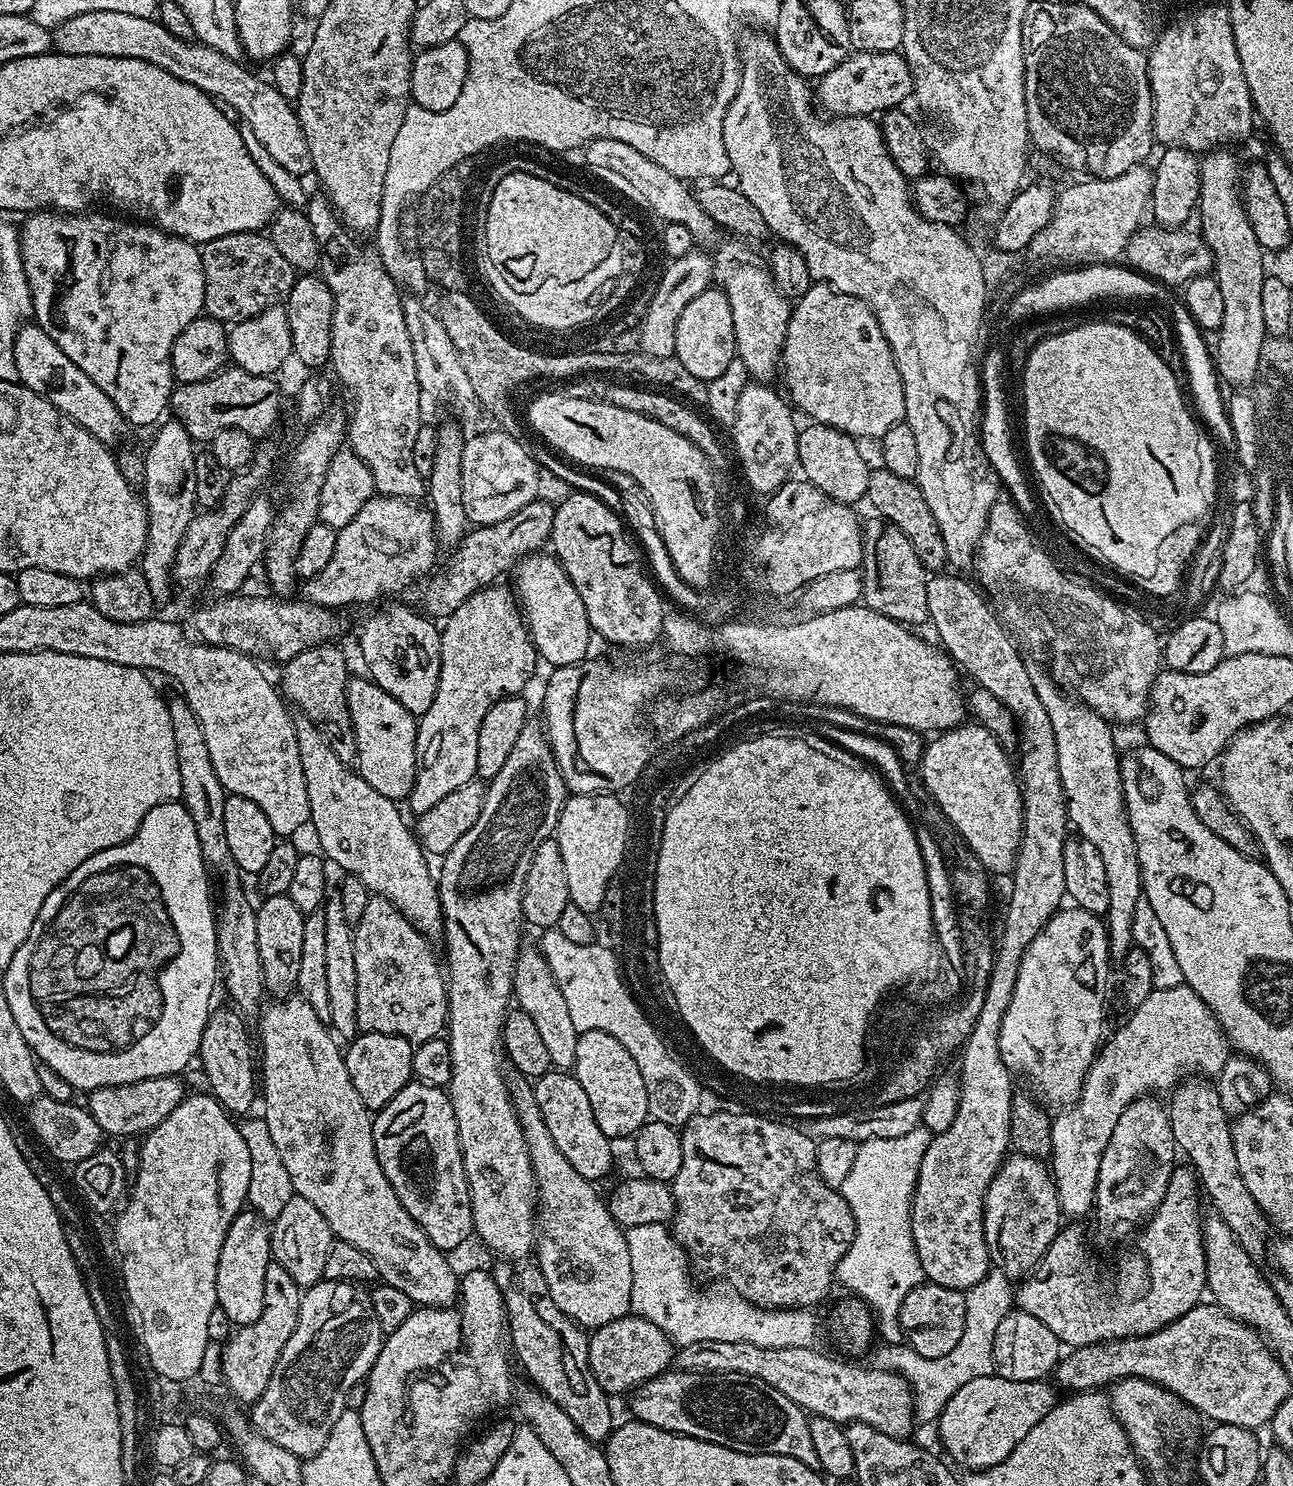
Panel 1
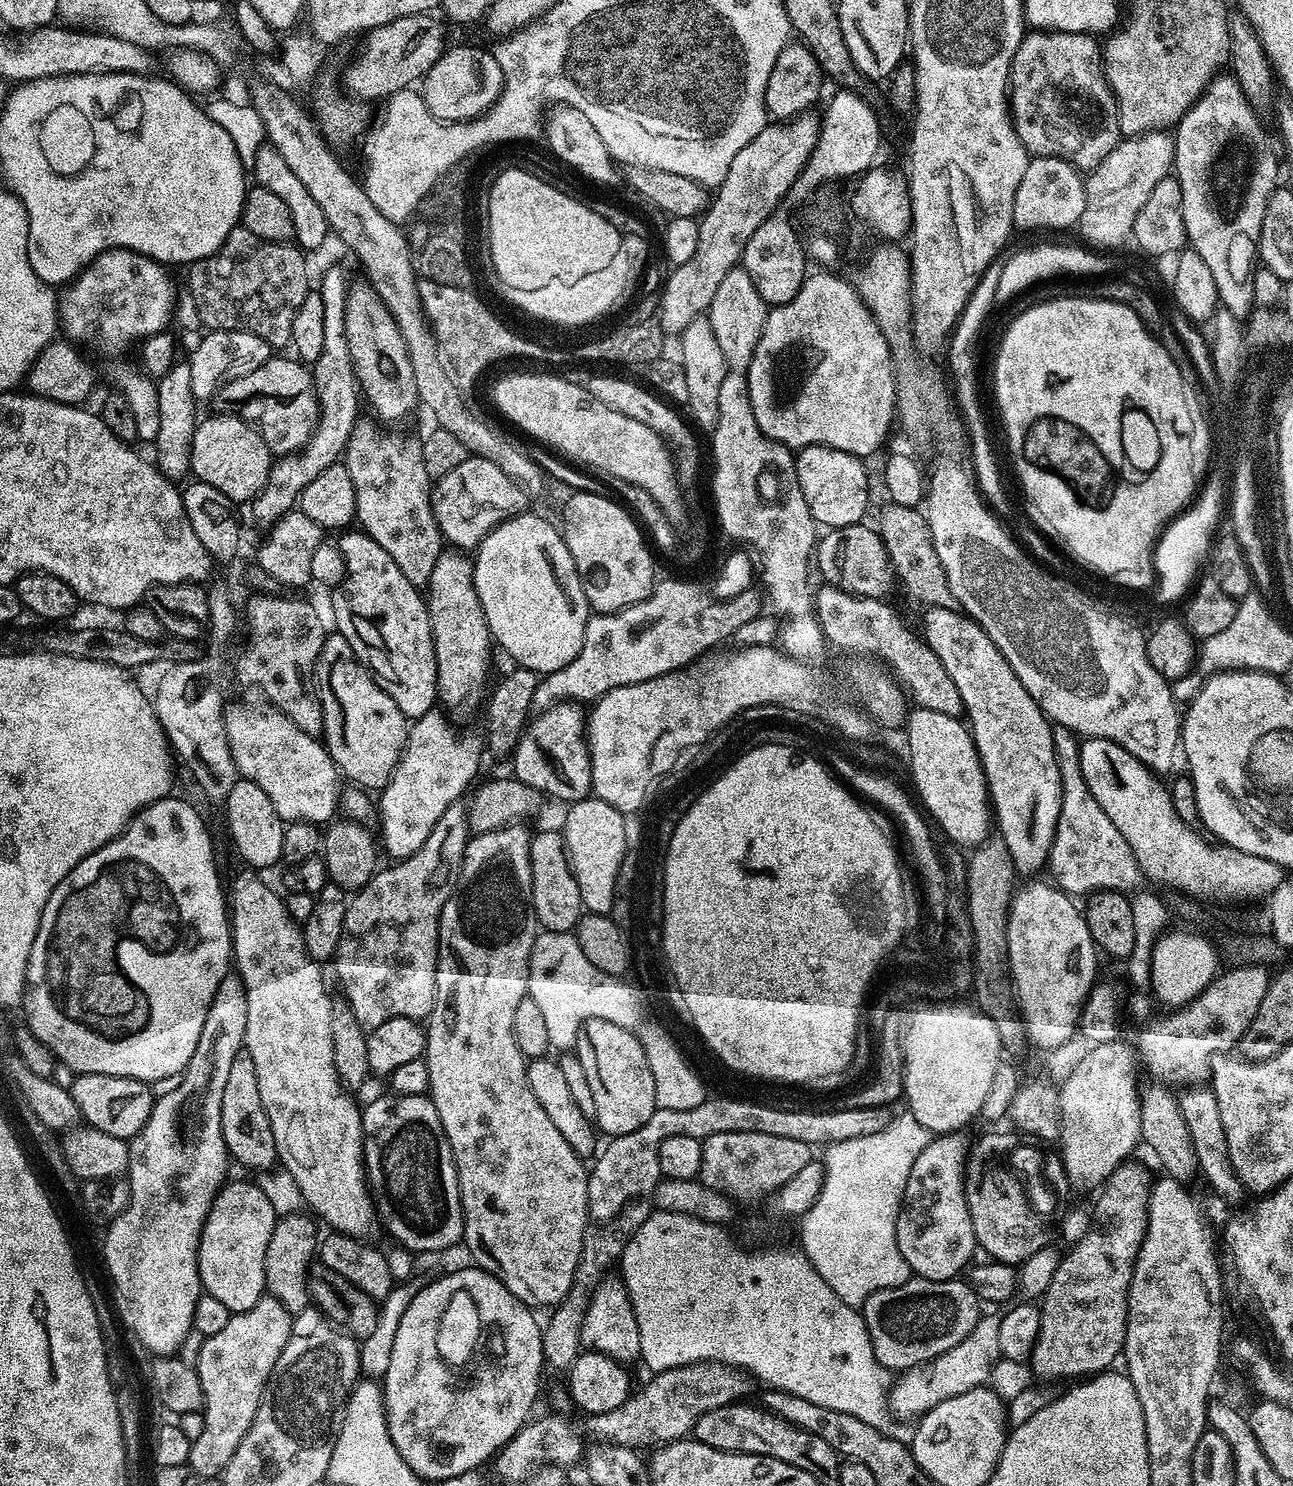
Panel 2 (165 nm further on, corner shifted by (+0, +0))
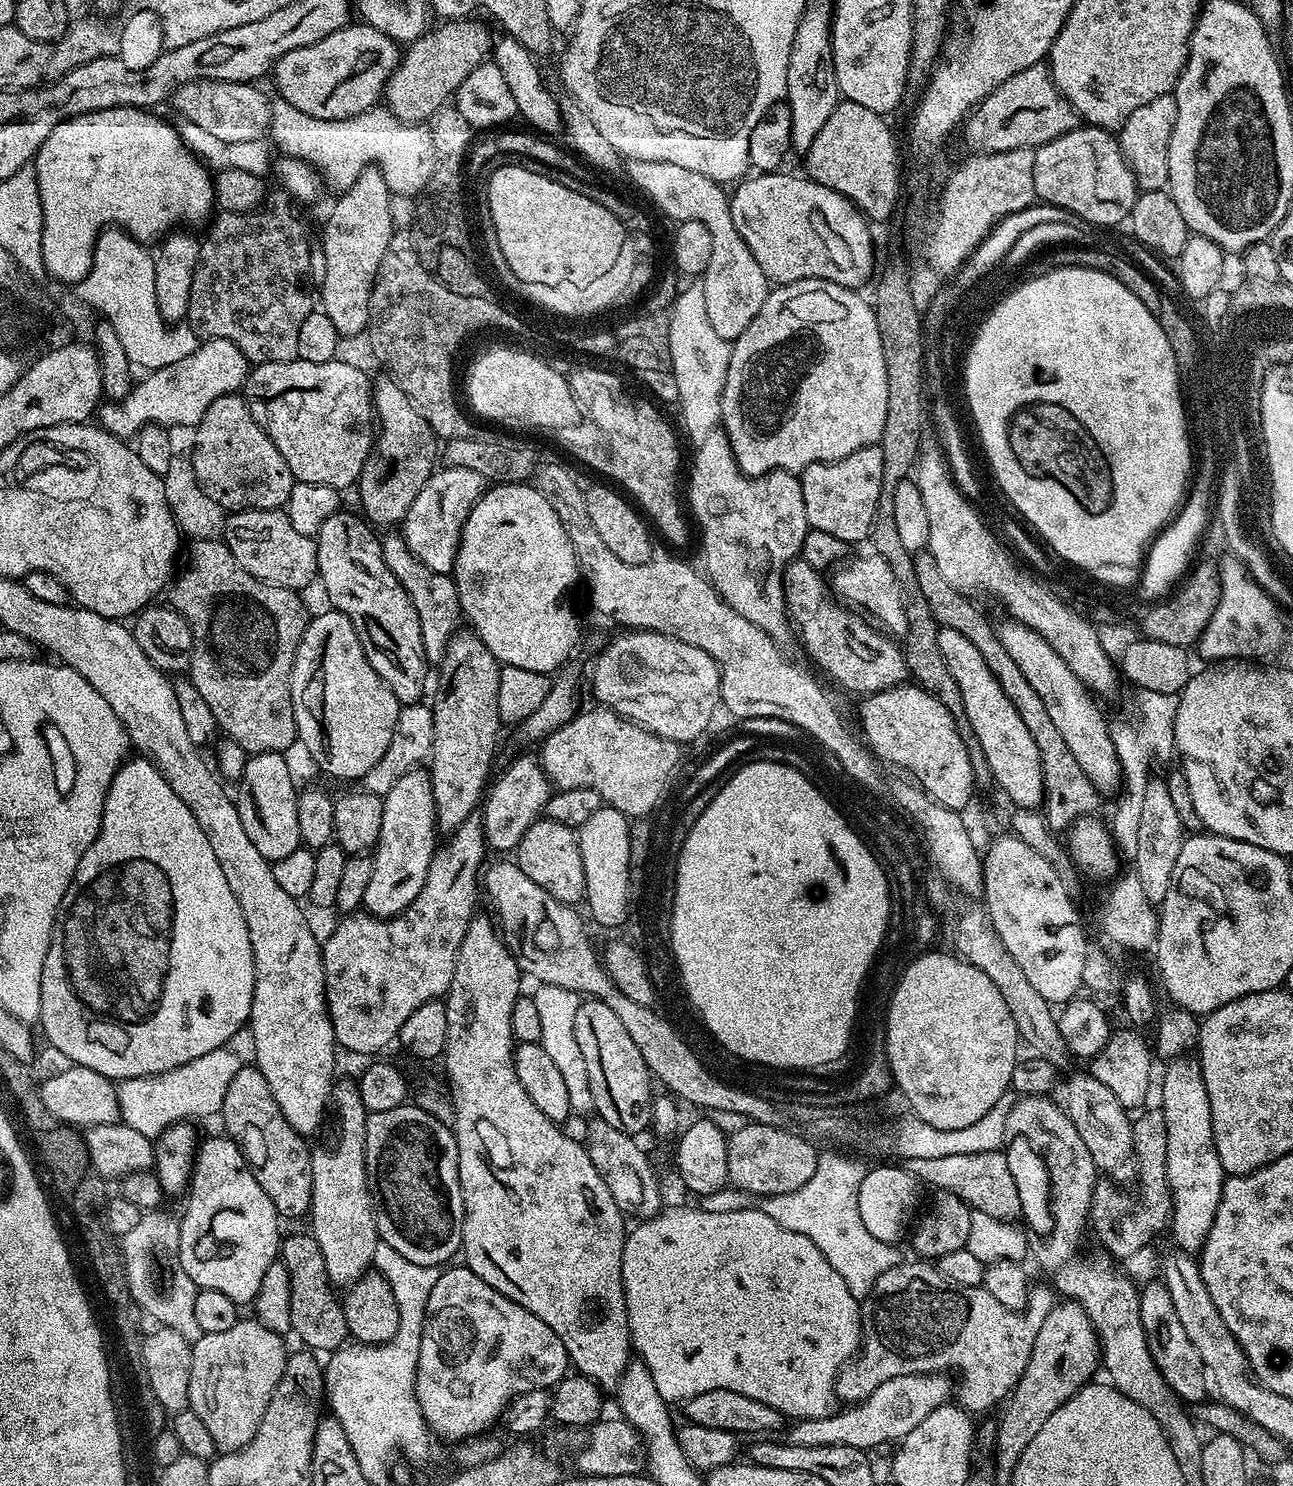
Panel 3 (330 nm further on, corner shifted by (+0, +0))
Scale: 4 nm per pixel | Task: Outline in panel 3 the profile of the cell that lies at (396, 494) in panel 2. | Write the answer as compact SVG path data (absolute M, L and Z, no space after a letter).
M403 535L383 537L380 549L384 555L386 566L390 566L390 574L394 574L394 578L398 578L402 590L406 590L406 594L414 606L414 614L418 614L424 656L430 662L443 660L450 638L462 624L460 599L455 579L449 574L438 574L434 570L430 570L430 566L418 562L418 558L414 558L414 554L406 546Z

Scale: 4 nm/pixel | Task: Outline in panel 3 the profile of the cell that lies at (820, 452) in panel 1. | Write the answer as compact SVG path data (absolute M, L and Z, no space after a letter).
M878 446L863 448L829 464L812 464L799 477L809 529L834 534L845 542L869 539L882 485L882 450Z

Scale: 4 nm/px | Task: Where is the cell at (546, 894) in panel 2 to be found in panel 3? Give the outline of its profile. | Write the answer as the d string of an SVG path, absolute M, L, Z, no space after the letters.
M547 818L535 820L516 843L514 861L523 874L558 902L576 906L584 900L586 870L582 870L582 850L577 829Z

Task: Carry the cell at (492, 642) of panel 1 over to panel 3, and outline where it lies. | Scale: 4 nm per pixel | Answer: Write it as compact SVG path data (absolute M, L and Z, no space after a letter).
M423 767L412 768L390 786L382 799L382 830L371 853L372 873L362 908L369 916L391 918L418 898L418 890L426 882L432 855L438 847L432 777Z

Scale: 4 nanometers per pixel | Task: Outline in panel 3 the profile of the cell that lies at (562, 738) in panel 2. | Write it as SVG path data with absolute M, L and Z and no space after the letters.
M535 755L520 756L500 777L491 781L482 800L484 813L484 838L489 849L511 853L516 843L526 834L526 830L535 820L541 819L548 797L554 789L548 783L548 775Z

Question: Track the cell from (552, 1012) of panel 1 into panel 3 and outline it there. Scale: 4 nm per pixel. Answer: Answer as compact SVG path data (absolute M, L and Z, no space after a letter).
M592 1118L588 1124L586 1147L590 1154L590 1162L594 1162L594 1170L602 1174L602 1182L606 1182L614 1202L618 1202L625 1217L640 1216L636 1218L645 1221L660 1215L662 1211L660 1180L656 1177L647 1154L632 1140L635 1139L629 1133L610 1126L610 1122L605 1120Z

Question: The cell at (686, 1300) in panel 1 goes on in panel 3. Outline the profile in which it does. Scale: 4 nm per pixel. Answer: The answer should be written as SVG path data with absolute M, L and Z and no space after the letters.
M702 1206L665 1207L660 1215L637 1225L633 1232L631 1229L625 1235L622 1250L622 1282L628 1325L632 1331L633 1349L638 1353L639 1359L644 1361L646 1370L650 1370L650 1378L654 1378L658 1394L662 1394L669 1405L679 1405L698 1394L706 1394L706 1390L734 1390L734 1394L766 1402L766 1406L784 1413L785 1417L793 1421L826 1418L837 1411L836 1380L840 1377L840 1371L857 1355L860 1347L861 1301L850 1294L850 1286L842 1282L838 1270L834 1270L830 1262L826 1262L822 1250L818 1250L818 1246L814 1246L810 1238L794 1230L786 1230L786 1226L778 1226L778 1222L774 1222L774 1218L770 1218L770 1214L766 1214L759 1206L749 1206L726 1214L707 1212Z

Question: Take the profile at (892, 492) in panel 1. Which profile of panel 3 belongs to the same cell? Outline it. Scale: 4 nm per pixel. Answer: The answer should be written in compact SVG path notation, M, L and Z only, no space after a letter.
M926 550L917 552L914 557L914 571L915 577L918 578L919 589L922 590L923 597L926 598L926 603L930 606L930 611L934 614L939 627L958 630L962 638L967 638L978 649L978 654L982 654L986 666L990 666L990 674L998 678L998 686L1002 686L1002 694L1006 694L1006 698L1014 702L1014 710L1018 710L1022 722L1026 722L1026 730L1030 730L1030 738L1034 738L1034 743L1038 746L1038 754L1042 758L1044 779L1042 815L1054 833L1063 833L1080 817L1087 817L1096 812L1095 808L1102 800L1101 793L1097 792L1090 778L1082 774L1082 766L1078 766L1078 758L1070 754L1070 746L1066 746L1062 734L1058 734L1054 722L1050 722L1050 714L1046 714L1046 706L1042 706L1042 698L1034 694L1030 682L1026 682L1022 670L1018 670L1014 658L1006 654L1006 646L1002 646L1002 642L996 636L993 621L988 621L972 605L975 603L969 597L963 596L961 592L954 590L954 586L950 586L950 582L946 582L946 577L938 571L938 562L934 562L929 552Z

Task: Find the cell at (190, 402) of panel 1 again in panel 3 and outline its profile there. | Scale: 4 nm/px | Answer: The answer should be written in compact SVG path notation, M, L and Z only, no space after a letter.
M337 358L330 362L306 362L302 359L287 360L286 362L270 362L269 364L257 364L249 371L247 380L242 385L242 395L248 402L248 409L254 414L254 422L266 430L266 434L278 446L278 454L286 458L286 466L290 466L290 474L293 481L318 482L322 486L330 486L337 490L345 490L359 481L364 464L374 451L374 433L378 428L376 409L372 407L373 381L356 364L347 364L343 358Z

